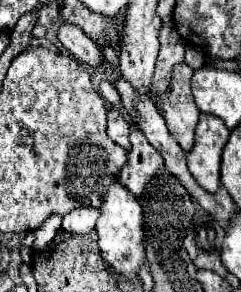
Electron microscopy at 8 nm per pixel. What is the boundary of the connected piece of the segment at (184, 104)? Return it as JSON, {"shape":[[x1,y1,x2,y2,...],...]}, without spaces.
{"shape":[[187,63,175,65,169,89,155,101,157,109,167,121,171,135,177,139,185,153,193,147,195,125,199,121,199,109,191,95,191,75,193,69]]}

